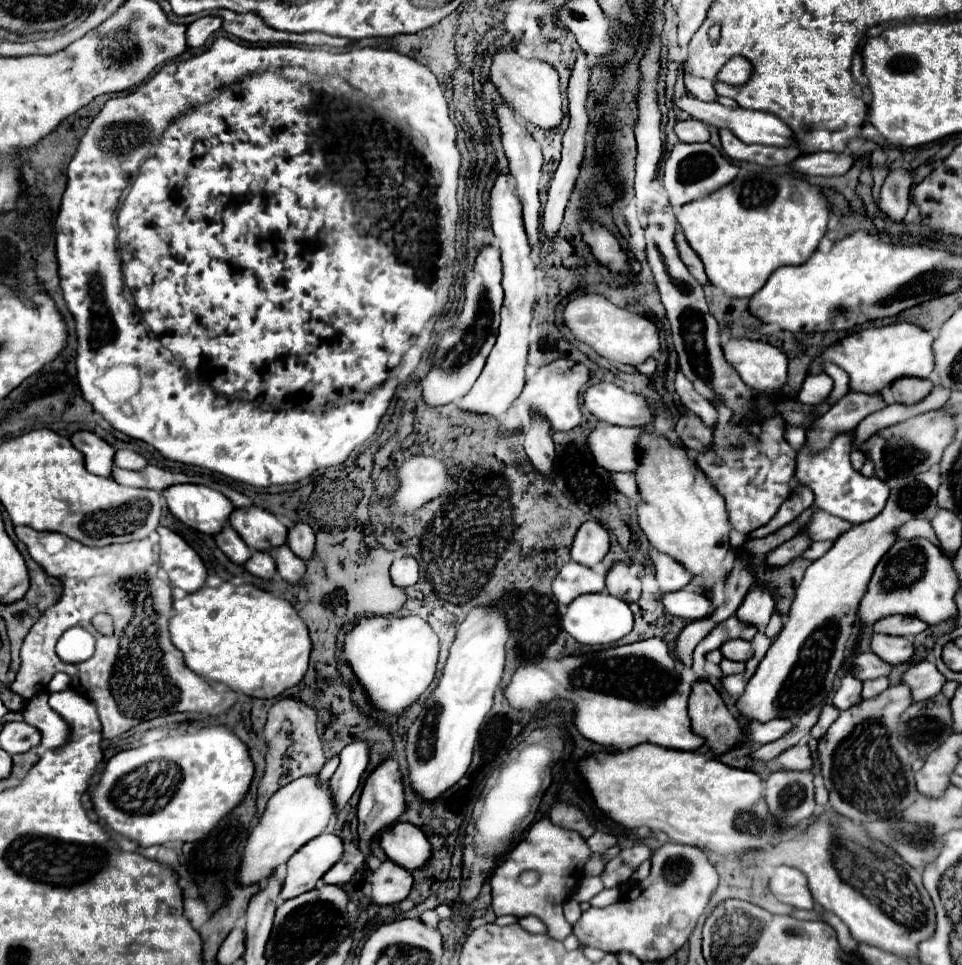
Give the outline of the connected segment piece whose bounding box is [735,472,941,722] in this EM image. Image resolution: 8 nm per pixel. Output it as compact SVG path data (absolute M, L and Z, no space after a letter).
M929 472L891 480L891 494L885 508L875 518L841 534L827 554L811 562L797 588L797 598L787 614L787 624L759 662L745 692L735 702L735 712L745 722L765 722L773 718L795 720L833 694L837 672L847 656L847 642L855 630L857 608L873 568L899 540L897 530L907 520L929 518L935 514L939 484L941 476Z

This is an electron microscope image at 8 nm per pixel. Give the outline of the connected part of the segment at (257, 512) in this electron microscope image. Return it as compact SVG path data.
M259 506L235 508L229 524L251 550L271 550L287 542L287 528L269 510Z

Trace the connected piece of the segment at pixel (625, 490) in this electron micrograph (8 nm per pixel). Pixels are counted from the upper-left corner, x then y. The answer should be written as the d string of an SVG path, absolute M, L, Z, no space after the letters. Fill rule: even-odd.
M611 472L611 482L613 482L613 488L623 496L631 500L635 498L637 486L635 486L635 476L631 472Z

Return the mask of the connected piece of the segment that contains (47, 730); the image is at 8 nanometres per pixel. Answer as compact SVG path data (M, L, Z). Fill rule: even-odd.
M47 692L31 698L23 710L25 722L35 726L43 736L43 746L47 750L57 750L69 740L69 724L47 704Z

